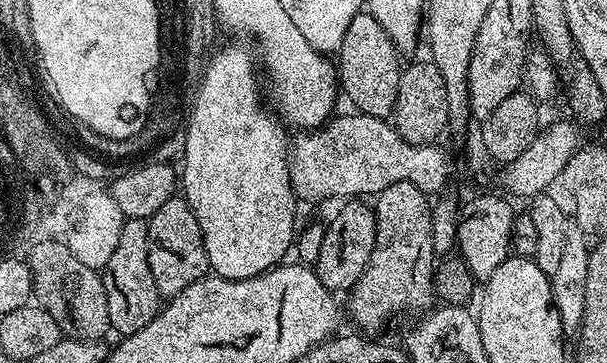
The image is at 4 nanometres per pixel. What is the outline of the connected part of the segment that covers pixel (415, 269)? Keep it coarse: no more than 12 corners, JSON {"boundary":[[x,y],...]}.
{"boundary":[[408,181],[375,197],[374,250],[346,296],[361,333],[424,314],[432,209]]}

